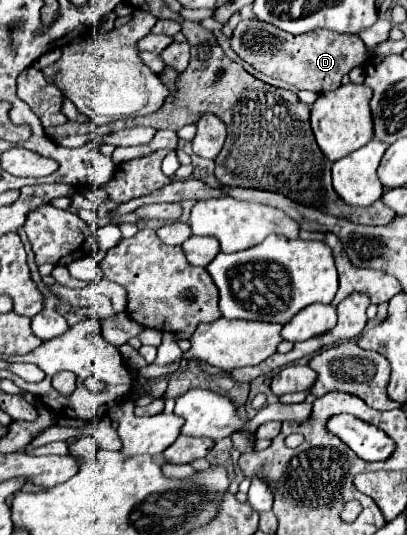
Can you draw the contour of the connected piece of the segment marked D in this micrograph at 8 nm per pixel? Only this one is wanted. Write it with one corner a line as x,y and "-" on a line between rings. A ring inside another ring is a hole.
241,21
233,31
231,49
239,55
241,61
253,65
257,71
261,71
273,79
281,79
297,89
307,89
307,91
315,91
315,93
327,93
327,91
337,89
341,85
341,77
367,59
367,47
357,35
335,33
329,29
313,29
303,35
291,35
291,33
285,33
279,27
273,27
263,21

